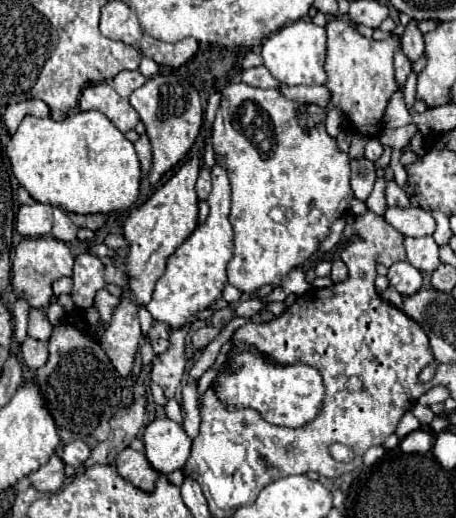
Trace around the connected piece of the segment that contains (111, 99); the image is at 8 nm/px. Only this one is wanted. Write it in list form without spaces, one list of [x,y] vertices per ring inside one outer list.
[[[98,83],[98,85],[86,87],[80,97],[80,109],[82,111],[96,109],[96,111],[104,113],[122,133],[126,133],[128,129],[134,129],[136,123],[140,121],[136,109],[132,109],[130,101],[120,97],[108,83]]]

